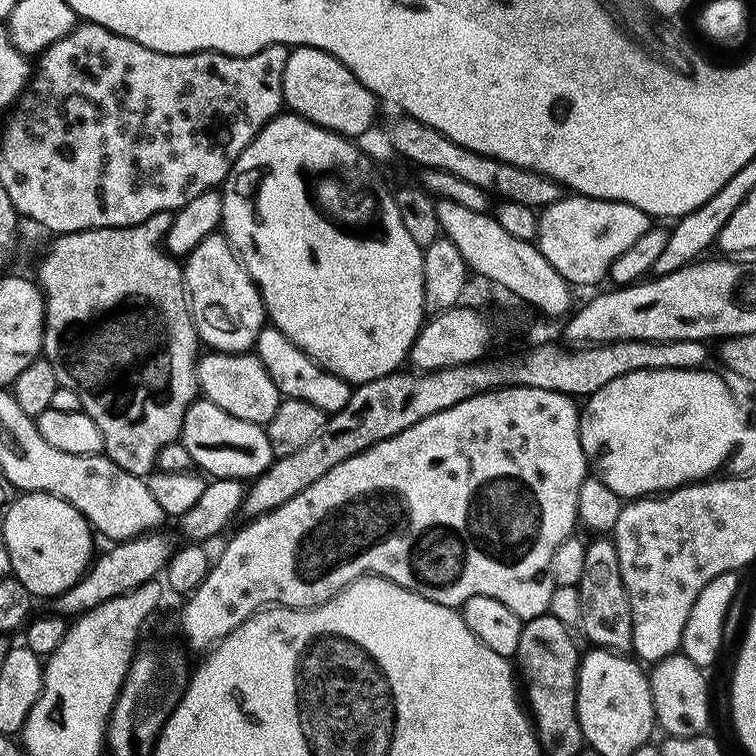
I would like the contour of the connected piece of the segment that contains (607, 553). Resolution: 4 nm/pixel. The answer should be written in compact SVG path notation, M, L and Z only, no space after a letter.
M596 538L586 550L586 574L578 589L580 595L580 624L588 640L596 648L607 648L621 654L632 652L634 646L634 618L626 586L622 582L622 570L618 562L615 539Z

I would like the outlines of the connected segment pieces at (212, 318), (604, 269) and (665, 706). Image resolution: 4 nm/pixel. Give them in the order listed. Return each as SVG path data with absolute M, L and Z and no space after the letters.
M215 234L205 240L186 257L183 265L188 297L191 300L193 322L197 333L213 353L242 356L251 353L266 327L264 297L228 243L228 237Z
M568 194L557 204L543 209L540 216L540 252L566 278L569 284L588 288L609 279L614 262L631 250L654 227L653 217L637 207L615 200L592 200L589 196Z
M683 654L666 658L651 669L652 701L656 711L656 723L661 733L668 732L664 734L669 737L694 738L705 735L709 731L708 723L712 720L712 708L708 705L708 680L704 676L707 676L705 669L694 666L694 662L690 662L690 658L686 658Z

